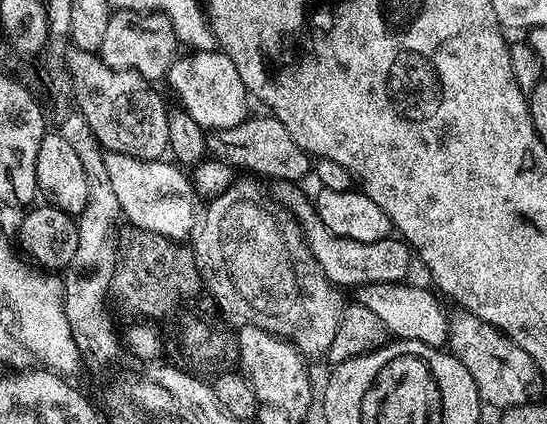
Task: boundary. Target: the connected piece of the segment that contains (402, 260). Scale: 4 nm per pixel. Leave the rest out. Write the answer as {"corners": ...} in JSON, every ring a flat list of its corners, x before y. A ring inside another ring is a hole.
{"corners":[[295,194,289,201,289,208,303,228,303,236,307,239,307,247,313,252,317,264,329,276,329,280,340,288,359,286,369,288,374,282,402,282,408,276,413,263,413,251,402,238,388,236,376,242,358,242,337,236,325,228,321,216,315,211,315,203,310,197]]}

